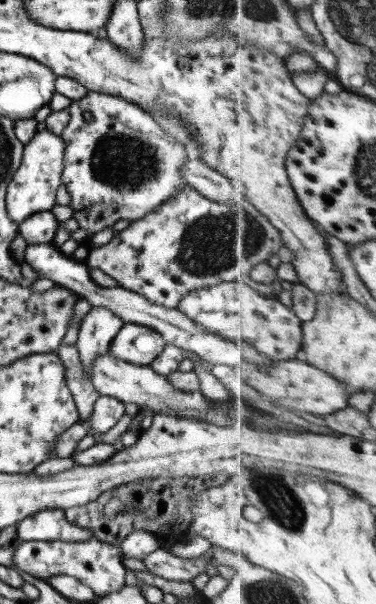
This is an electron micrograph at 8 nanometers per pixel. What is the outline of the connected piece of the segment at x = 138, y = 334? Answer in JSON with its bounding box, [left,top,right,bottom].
[108,323,164,365]

